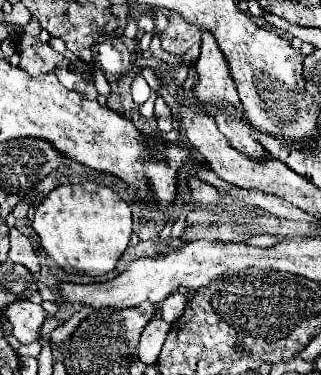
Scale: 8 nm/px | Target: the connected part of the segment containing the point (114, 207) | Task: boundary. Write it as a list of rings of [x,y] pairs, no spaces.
[[[64,183],[52,189],[36,207],[34,231],[44,251],[68,273],[104,275],[110,273],[132,235],[132,211],[110,187],[100,183]]]

